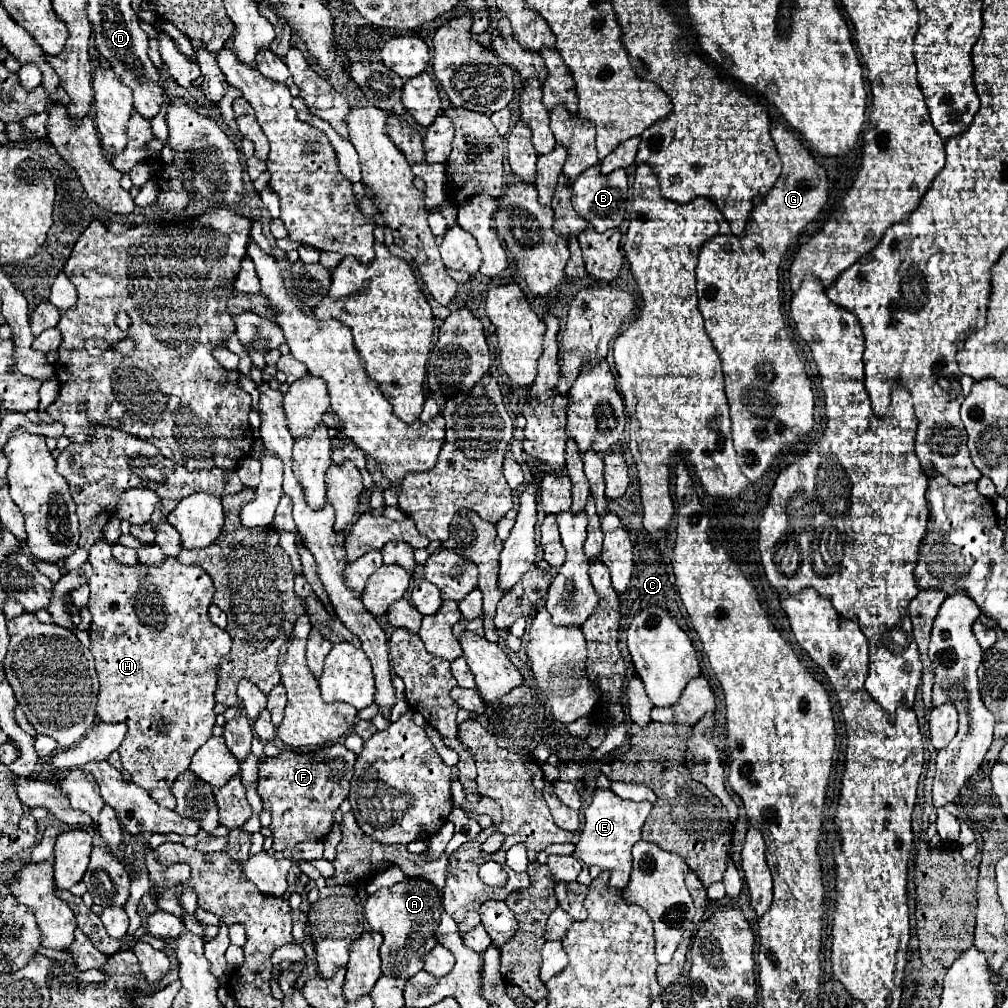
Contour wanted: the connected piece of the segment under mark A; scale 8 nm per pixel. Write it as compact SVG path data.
M406 878L398 886L382 888L368 896L366 900L366 918L372 930L384 936L380 946L382 974L386 976L404 976L410 978L424 966L424 954L436 946L436 928L440 922L440 892L426 880Z

